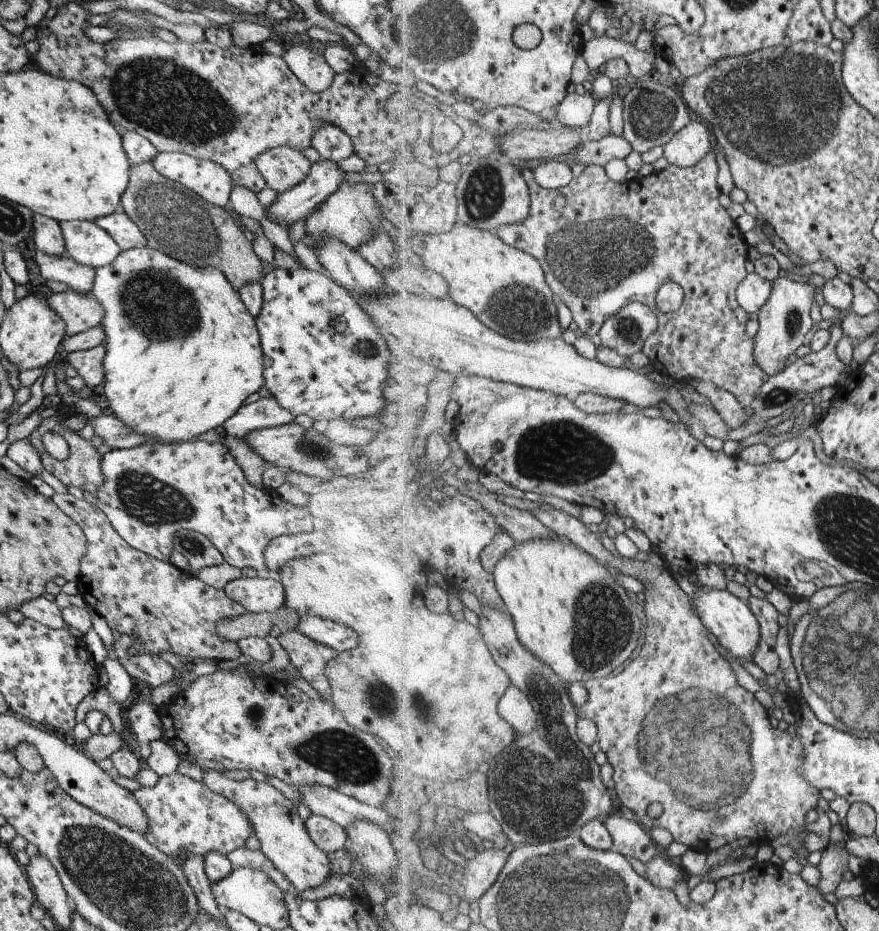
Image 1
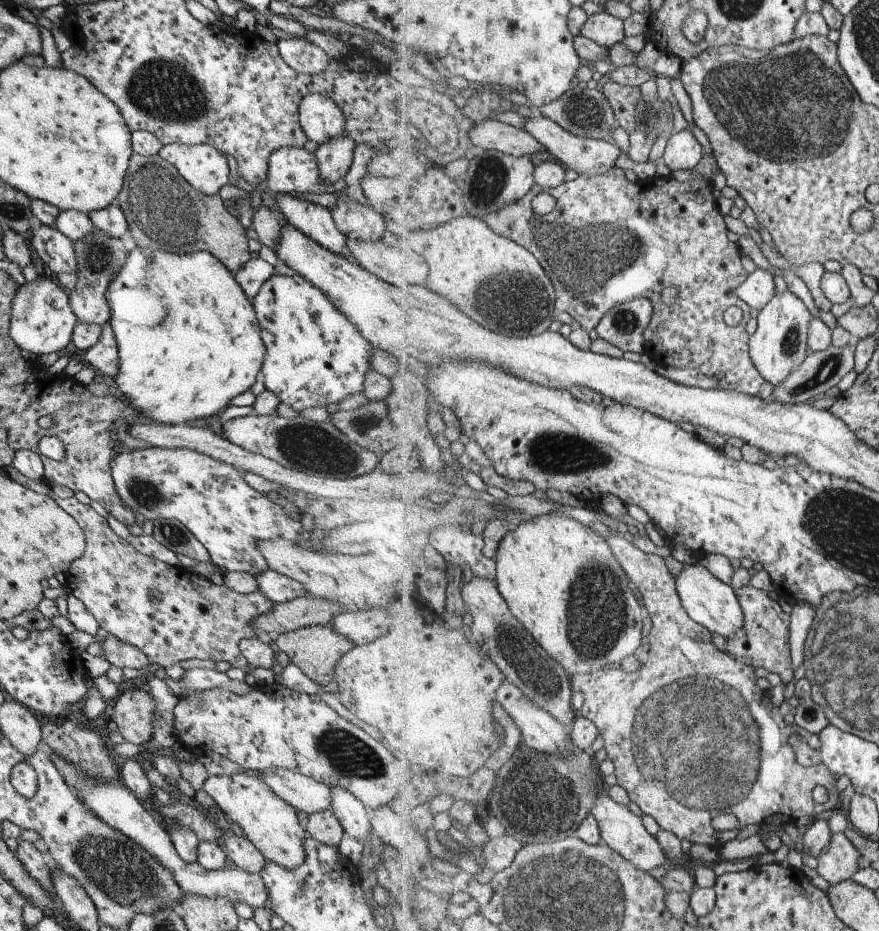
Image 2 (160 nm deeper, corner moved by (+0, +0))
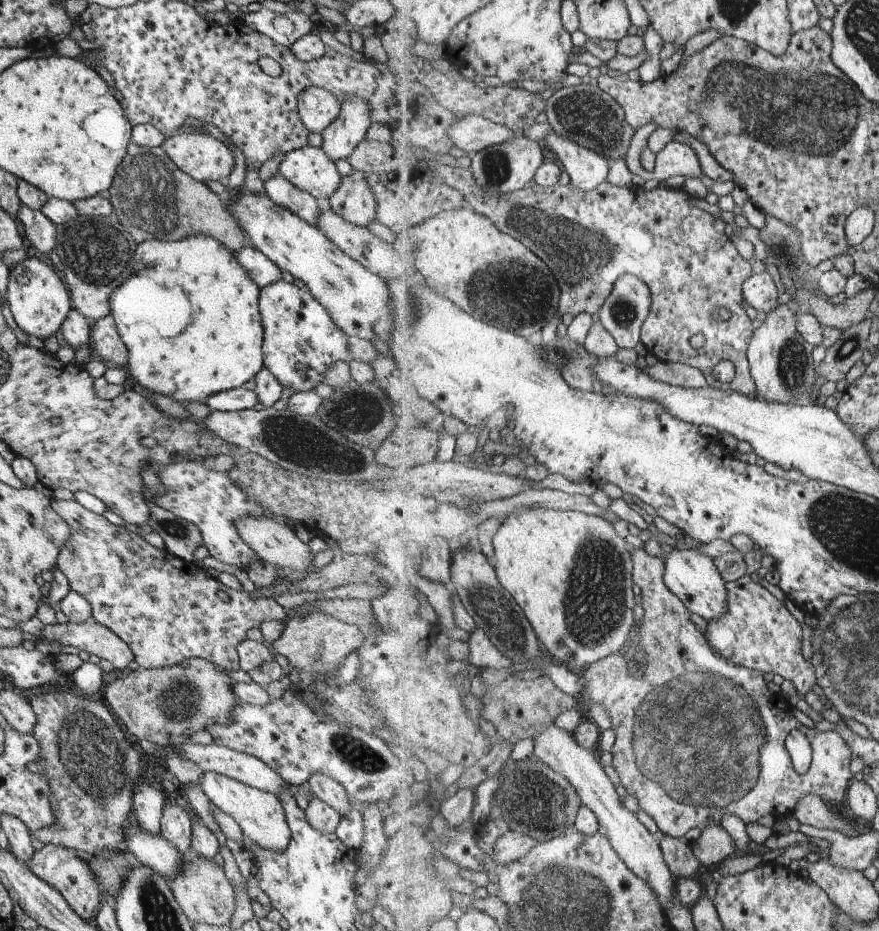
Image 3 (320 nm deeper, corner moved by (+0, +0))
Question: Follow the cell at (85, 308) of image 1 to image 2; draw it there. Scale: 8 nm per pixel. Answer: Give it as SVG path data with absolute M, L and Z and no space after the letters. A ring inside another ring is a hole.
M93 229L91 237L83 236L72 242L76 260L77 280L73 288L67 292L69 306L76 316L77 322L104 325L110 319L106 301L106 288L123 266L129 252L123 247L121 238L109 237L101 229Z

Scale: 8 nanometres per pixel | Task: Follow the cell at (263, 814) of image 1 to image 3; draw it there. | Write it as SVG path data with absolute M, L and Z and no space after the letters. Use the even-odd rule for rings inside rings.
M211 771L202 773L199 784L208 802L233 818L235 824L241 829L245 841L275 852L282 852L286 848L290 830L285 822L282 806L273 793L244 785L235 779Z

